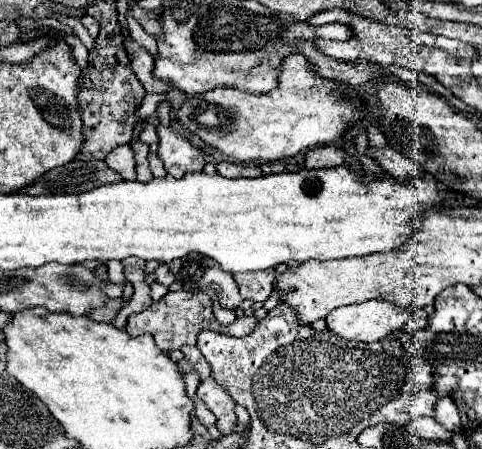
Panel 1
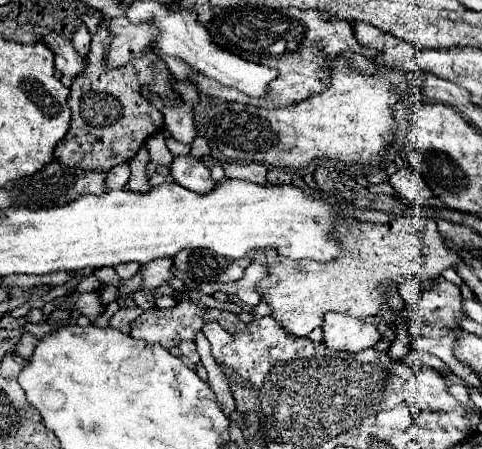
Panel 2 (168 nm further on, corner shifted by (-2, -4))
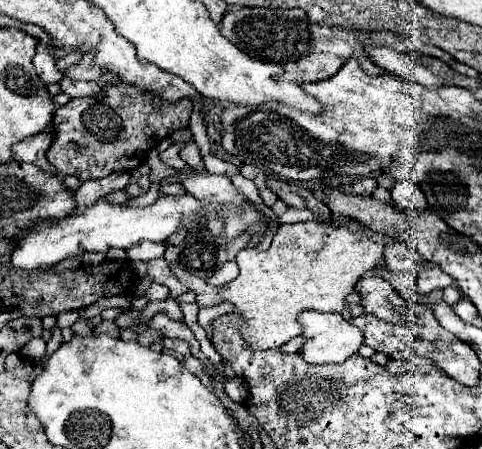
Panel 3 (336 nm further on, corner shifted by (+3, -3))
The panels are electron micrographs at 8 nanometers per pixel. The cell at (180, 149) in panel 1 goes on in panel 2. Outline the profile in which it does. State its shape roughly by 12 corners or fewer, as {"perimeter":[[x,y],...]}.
{"perimeter":[[175,156],[177,184],[203,194],[215,186],[199,158]]}

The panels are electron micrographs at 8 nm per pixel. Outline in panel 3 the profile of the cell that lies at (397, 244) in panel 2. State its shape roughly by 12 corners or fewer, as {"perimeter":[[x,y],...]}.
{"perimeter":[[280,225],[240,275],[212,287],[172,273],[200,307],[232,303],[252,351],[340,313],[382,243],[344,225]]}

